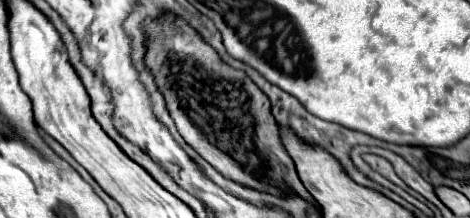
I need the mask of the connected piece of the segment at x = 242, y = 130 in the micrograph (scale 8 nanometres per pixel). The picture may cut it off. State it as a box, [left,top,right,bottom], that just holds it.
[146,16,314,202]

